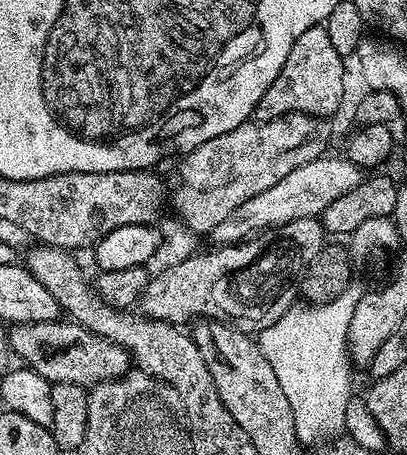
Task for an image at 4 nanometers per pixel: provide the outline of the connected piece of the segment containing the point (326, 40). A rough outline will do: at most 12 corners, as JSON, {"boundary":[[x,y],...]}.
{"boundary":[[323,25],[290,48],[255,121],[327,119],[344,102],[345,59]]}

